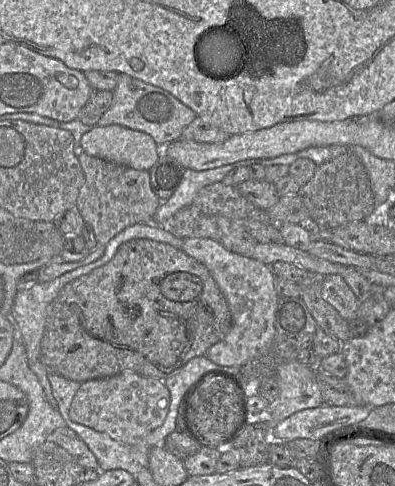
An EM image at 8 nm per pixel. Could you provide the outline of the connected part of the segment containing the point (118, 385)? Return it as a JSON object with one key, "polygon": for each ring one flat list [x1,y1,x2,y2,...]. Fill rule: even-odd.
{"polygon":[[123,371,111,377,80,383,69,408,69,417,73,422,90,427,98,432,105,432,114,440,123,443,136,443,163,424,169,406,170,393,162,380,141,376,133,371]]}

